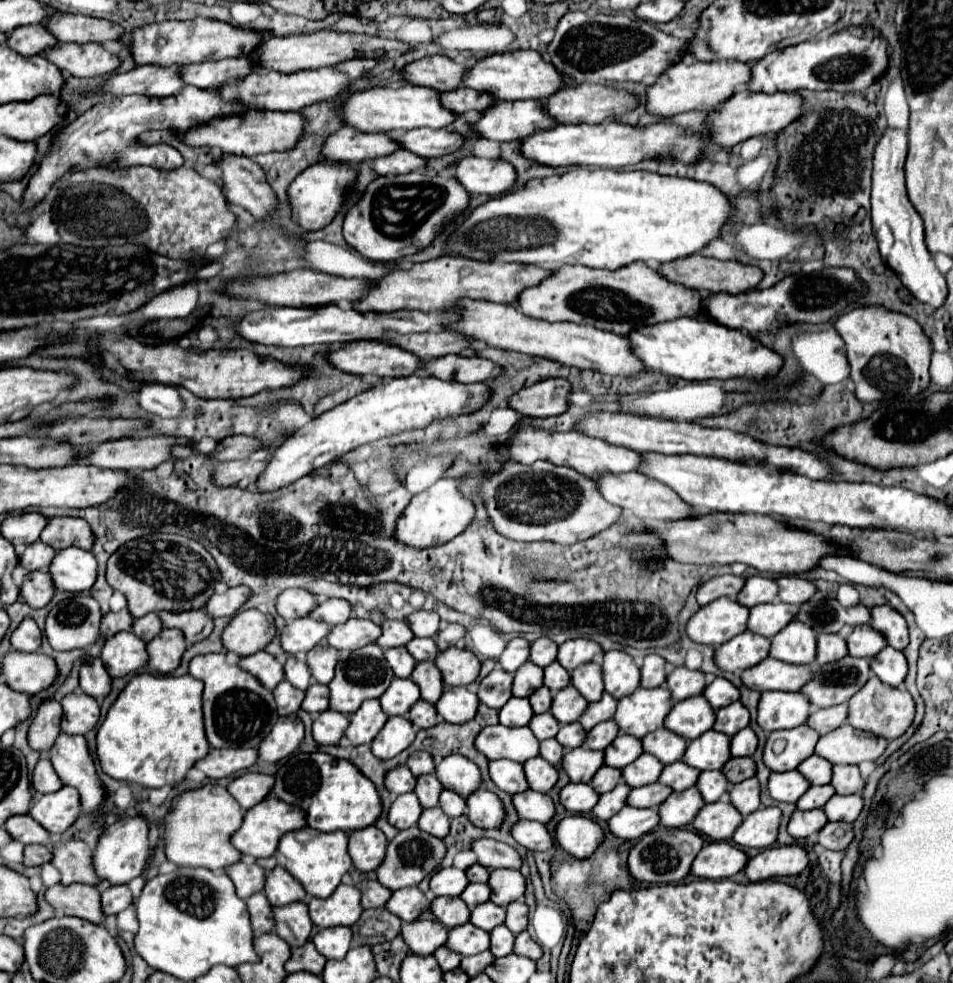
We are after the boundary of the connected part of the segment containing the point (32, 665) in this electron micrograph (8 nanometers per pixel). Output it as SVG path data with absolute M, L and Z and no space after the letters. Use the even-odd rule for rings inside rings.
M10 651L2 659L2 677L14 691L38 693L58 679L56 661L44 653Z

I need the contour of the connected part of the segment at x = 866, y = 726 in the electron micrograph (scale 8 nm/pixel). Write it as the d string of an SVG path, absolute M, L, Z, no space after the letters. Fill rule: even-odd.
M872 675L866 683L866 687L862 687L862 691L858 691L858 695L854 695L850 699L850 713L848 713L848 723L852 727L858 727L866 733L872 735L882 735L888 741L900 737L914 721L916 709L914 709L914 699L906 689L898 689L898 687L890 687L884 685L876 675Z

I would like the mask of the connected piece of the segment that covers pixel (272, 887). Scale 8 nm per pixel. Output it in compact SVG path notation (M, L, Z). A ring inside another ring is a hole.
M276 867L268 873L264 893L274 907L284 907L304 899L308 901L308 893L302 887L302 883L298 883L284 867Z

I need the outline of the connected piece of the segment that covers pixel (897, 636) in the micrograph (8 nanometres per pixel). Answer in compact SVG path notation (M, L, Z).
M880 605L872 609L872 621L870 625L878 631L882 631L882 635L886 635L888 645L894 649L906 649L906 645L910 643L908 639L908 625L906 619L892 609L890 605Z

